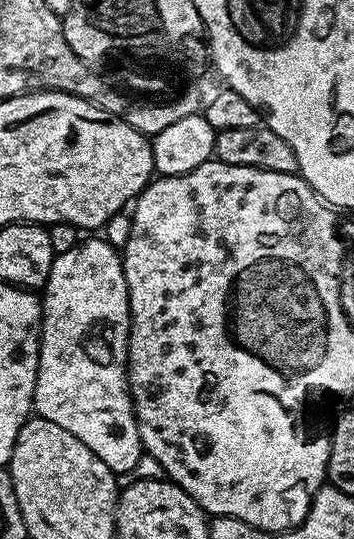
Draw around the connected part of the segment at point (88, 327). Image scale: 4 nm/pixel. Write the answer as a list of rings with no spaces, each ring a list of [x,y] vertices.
[[[87,236],[80,240],[76,246],[69,248],[69,252],[56,254],[53,264],[49,268],[47,283],[41,288],[41,301],[43,303],[43,325],[39,332],[39,367],[35,381],[34,413],[45,420],[53,420],[53,424],[61,424],[61,428],[65,428],[65,432],[73,432],[73,436],[77,436],[77,440],[81,440],[81,444],[85,444],[85,448],[93,451],[116,475],[129,472],[137,464],[137,460],[145,454],[145,451],[139,435],[139,422],[135,418],[135,403],[131,396],[127,376],[127,345],[131,335],[131,309],[129,308],[129,292],[125,284],[125,272],[120,251],[116,247],[110,246],[106,237]]]

